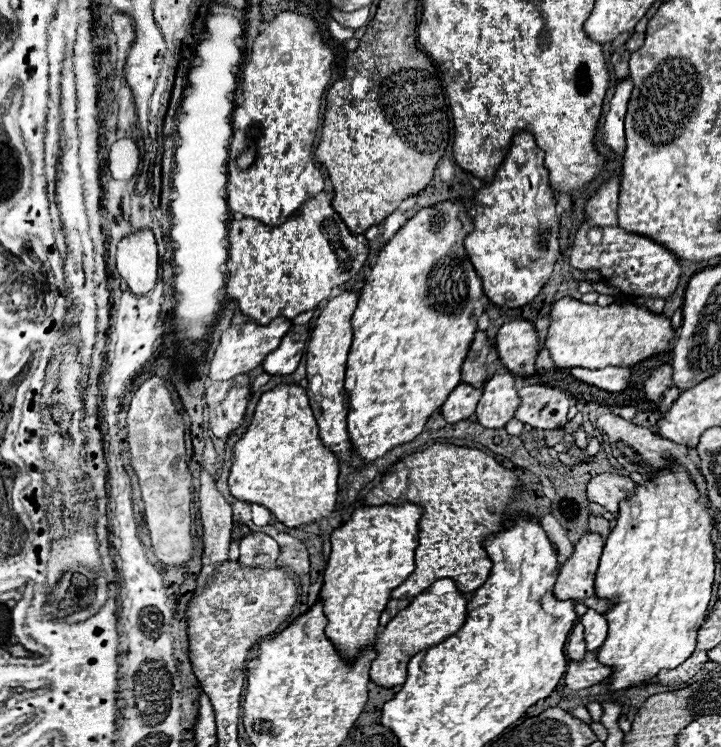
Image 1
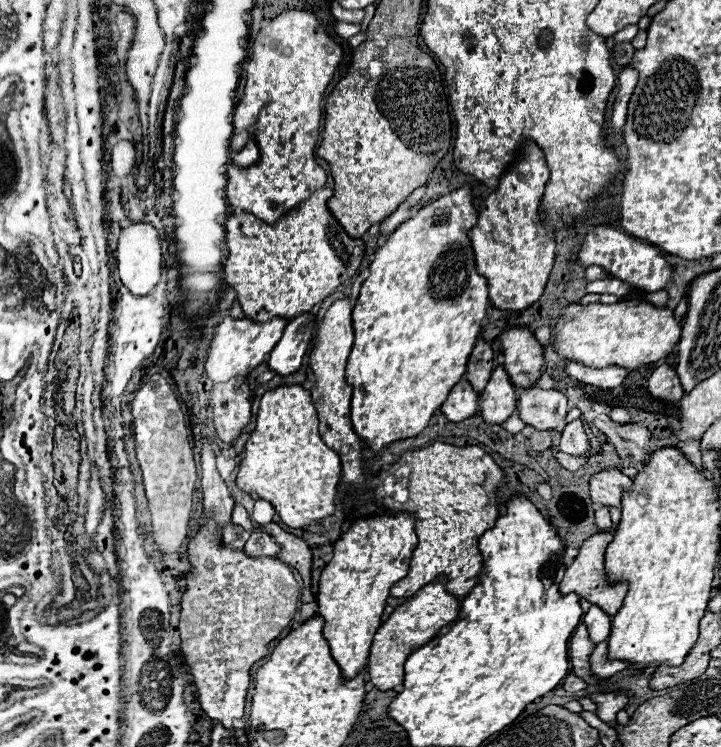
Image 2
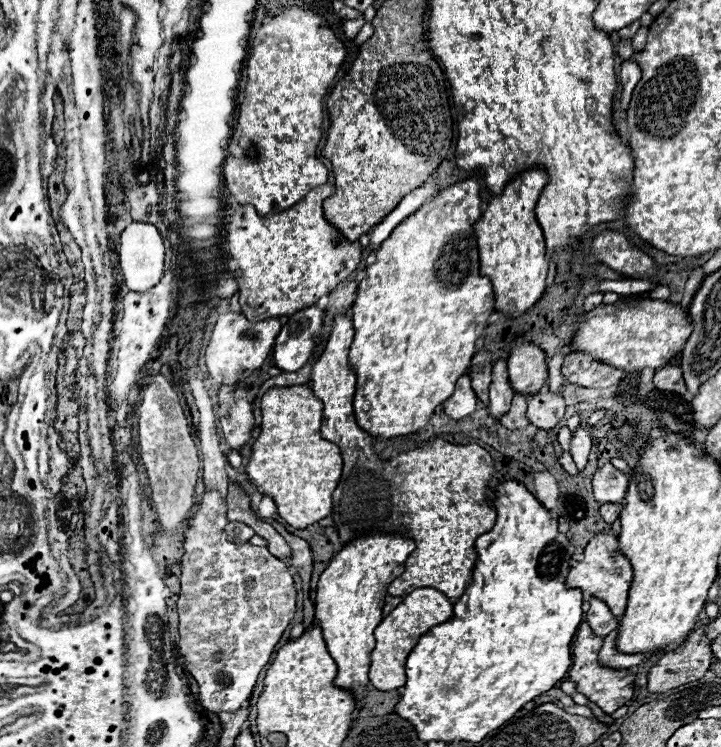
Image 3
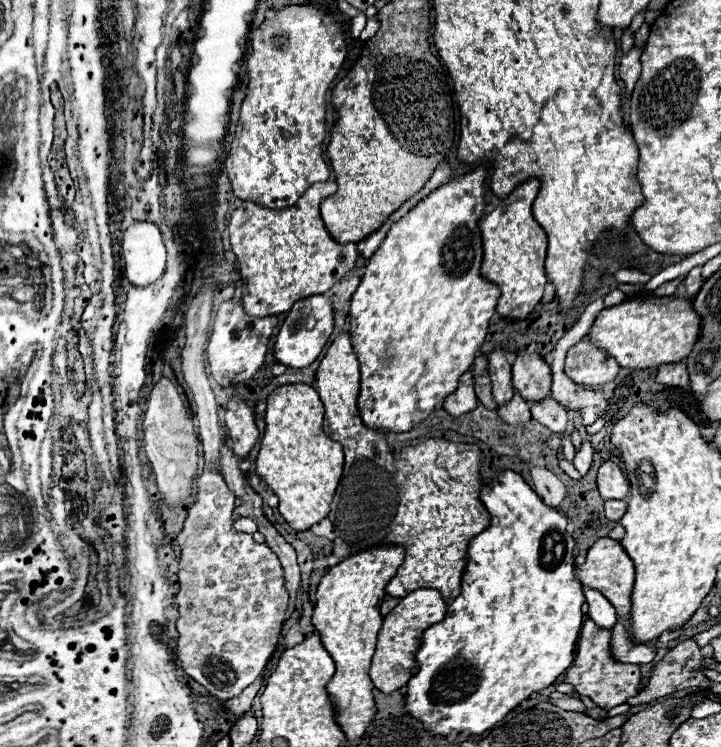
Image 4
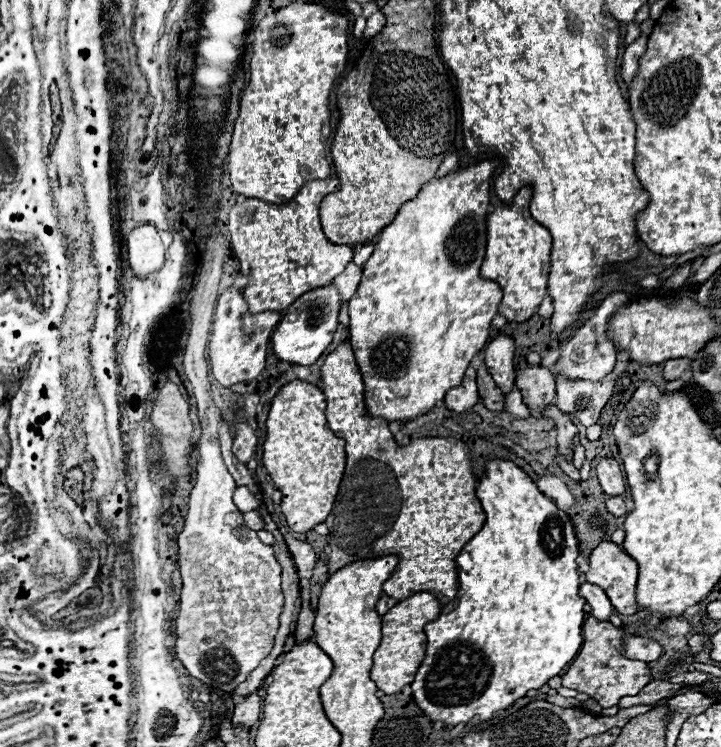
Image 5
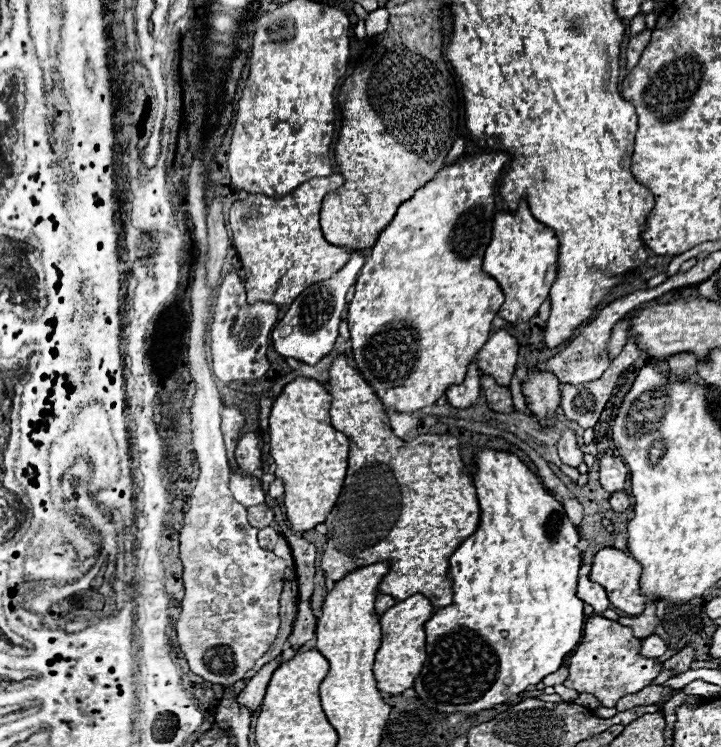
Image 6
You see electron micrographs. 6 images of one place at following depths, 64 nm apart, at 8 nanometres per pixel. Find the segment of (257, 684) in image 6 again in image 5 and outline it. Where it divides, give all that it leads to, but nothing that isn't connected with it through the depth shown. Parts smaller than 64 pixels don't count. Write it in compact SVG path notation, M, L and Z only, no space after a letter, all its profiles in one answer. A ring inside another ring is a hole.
M254 692L244 702L236 704L232 724L246 728L246 730L252 730L252 726L258 722L258 714L260 714L260 694Z

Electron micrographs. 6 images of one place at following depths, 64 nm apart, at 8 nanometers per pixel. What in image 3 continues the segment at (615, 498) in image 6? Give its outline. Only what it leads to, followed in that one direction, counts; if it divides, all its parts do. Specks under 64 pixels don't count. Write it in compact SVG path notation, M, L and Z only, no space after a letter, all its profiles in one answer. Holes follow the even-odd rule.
M602 504L600 506L600 516L606 524L612 524L618 518L618 514L622 512L622 508L624 508L622 504Z

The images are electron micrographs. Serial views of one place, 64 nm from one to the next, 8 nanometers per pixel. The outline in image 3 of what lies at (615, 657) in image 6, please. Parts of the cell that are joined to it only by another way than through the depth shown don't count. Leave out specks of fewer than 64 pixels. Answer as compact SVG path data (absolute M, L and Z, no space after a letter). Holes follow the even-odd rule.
M586 622L580 624L574 642L572 642L572 666L568 670L568 680L578 684L578 692L588 696L590 702L594 702L604 714L616 712L620 706L626 706L632 696L634 696L634 674L630 674L626 668L624 670L610 670L610 668L600 668L596 664L596 652L600 650L604 638L592 636L592 630L588 628Z

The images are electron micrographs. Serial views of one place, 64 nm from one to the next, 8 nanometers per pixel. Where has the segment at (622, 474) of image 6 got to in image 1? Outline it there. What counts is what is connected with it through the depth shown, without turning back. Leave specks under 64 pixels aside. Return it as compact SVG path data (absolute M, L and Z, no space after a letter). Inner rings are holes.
M598 474L588 484L588 500L604 506L604 510L618 514L618 504L636 490L636 482L620 474Z

